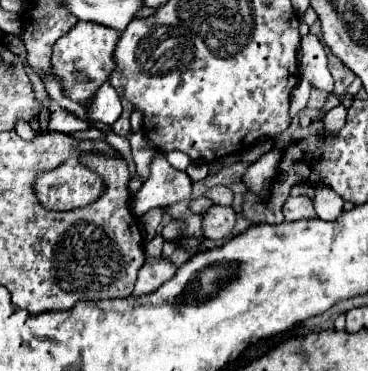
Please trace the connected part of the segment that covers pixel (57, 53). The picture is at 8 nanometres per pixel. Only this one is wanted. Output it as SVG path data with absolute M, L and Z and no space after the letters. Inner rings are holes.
M78 20L76 26L68 34L64 34L60 42L56 42L56 46L52 48L52 66L54 66L54 74L64 82L62 90L68 98L72 98L78 104L84 104L108 80L110 72L114 70L112 54L118 38L120 38L118 30L100 26L96 22L92 24Z

